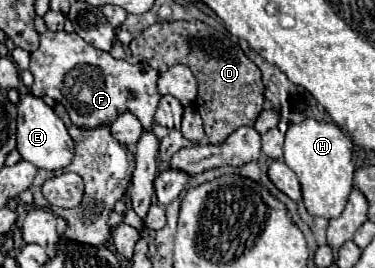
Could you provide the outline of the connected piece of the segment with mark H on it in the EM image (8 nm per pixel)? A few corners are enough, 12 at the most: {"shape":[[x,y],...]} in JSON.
{"shape":[[335,124],[289,126],[285,164],[307,212],[339,218],[353,190],[353,142]]}

